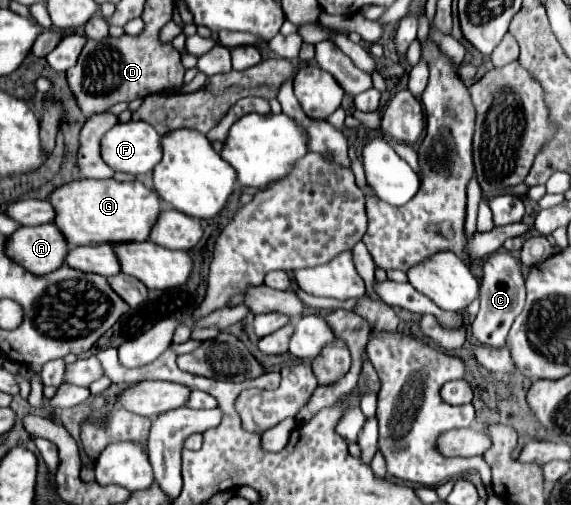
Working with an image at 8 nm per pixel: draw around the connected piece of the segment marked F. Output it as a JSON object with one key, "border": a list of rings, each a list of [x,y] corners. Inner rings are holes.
{"border":[[[144,121],[116,123],[100,145],[104,163],[122,173],[148,173],[162,159],[160,135]]]}

